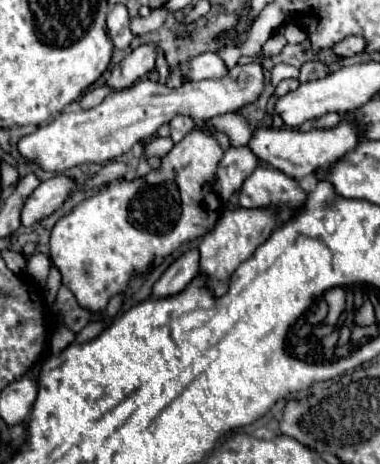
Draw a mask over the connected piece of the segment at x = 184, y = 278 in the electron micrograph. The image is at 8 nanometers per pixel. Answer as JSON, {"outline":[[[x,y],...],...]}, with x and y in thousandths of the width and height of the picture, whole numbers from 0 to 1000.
{"outline":[[[492,539],[482,552],[455,560],[455,569],[424,591],[403,616],[408,642],[434,642],[445,634],[471,634],[513,595],[524,591],[524,539]]]}

